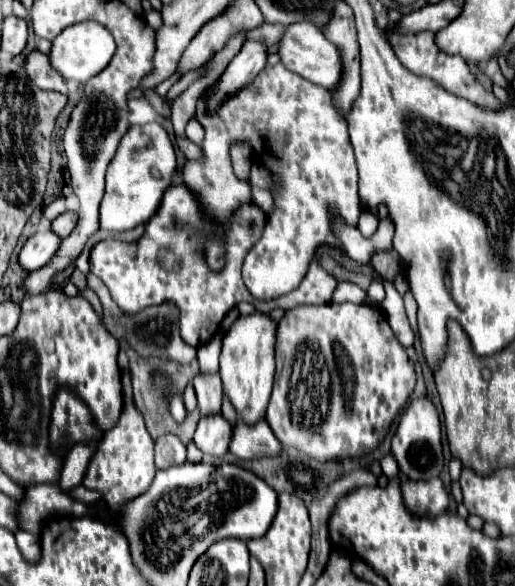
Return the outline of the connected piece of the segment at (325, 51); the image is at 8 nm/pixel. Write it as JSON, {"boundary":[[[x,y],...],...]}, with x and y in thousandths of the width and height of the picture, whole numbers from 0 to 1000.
{"boundary":[[[577,38],[577,41],[557,44],[557,55],[542,75],[542,92],[546,92],[546,106],[553,109],[553,116],[581,126],[584,133],[616,147],[627,147],[639,157],[658,150],[662,126],[666,126],[658,82],[647,72],[639,72],[608,38]]]}

